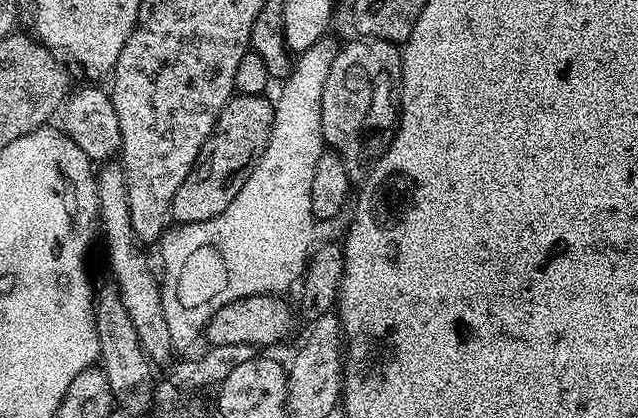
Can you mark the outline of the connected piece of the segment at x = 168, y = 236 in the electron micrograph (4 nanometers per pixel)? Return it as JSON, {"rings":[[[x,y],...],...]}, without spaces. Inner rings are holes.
{"rings":[[[325,36],[321,40],[317,40],[317,44],[313,44],[313,48],[309,48],[305,53],[298,55],[294,59],[291,74],[283,82],[283,92],[275,103],[275,123],[271,129],[269,136],[269,144],[265,148],[265,152],[259,157],[258,162],[251,167],[251,174],[245,180],[245,184],[241,188],[241,192],[237,192],[237,196],[233,196],[233,200],[229,204],[229,208],[225,208],[223,212],[217,216],[213,216],[204,222],[185,222],[182,224],[172,225],[164,230],[162,237],[157,243],[159,254],[163,257],[163,262],[167,265],[167,281],[166,278],[160,285],[162,292],[162,307],[165,308],[166,323],[169,325],[169,336],[171,345],[174,349],[185,350],[189,344],[193,343],[199,336],[201,331],[206,327],[207,321],[211,316],[217,313],[225,304],[229,304],[238,298],[245,296],[257,296],[258,294],[277,294],[282,295],[283,290],[287,290],[291,285],[298,283],[303,277],[303,272],[307,268],[307,259],[313,250],[315,238],[315,225],[317,219],[311,210],[311,189],[313,188],[313,172],[317,169],[317,160],[325,152],[325,143],[323,141],[323,129],[321,128],[321,92],[325,88],[325,80],[329,76],[329,68],[331,61],[337,56],[340,43],[334,42],[331,36]]]}

